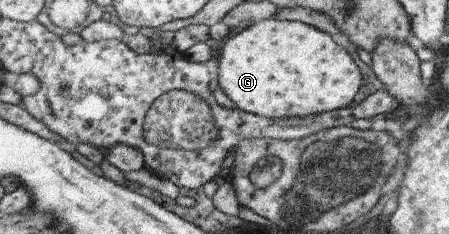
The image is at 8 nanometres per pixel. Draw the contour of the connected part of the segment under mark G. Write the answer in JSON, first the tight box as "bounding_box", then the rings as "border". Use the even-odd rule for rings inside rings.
{"bounding_box":[217,16,359,119],"border":[[[274,16],[256,22],[231,36],[219,50],[217,74],[219,86],[240,110],[271,119],[304,117],[345,108],[359,88],[359,70],[330,36],[302,21],[283,21]]]}

